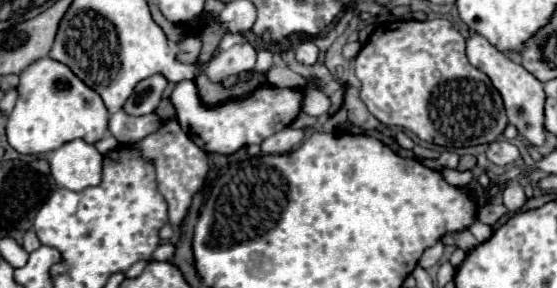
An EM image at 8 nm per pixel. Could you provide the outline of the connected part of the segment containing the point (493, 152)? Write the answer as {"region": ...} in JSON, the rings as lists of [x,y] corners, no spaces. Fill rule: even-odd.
{"region":[[[493,141],[487,147],[487,159],[495,165],[509,165],[521,159],[519,149],[509,141]]]}

